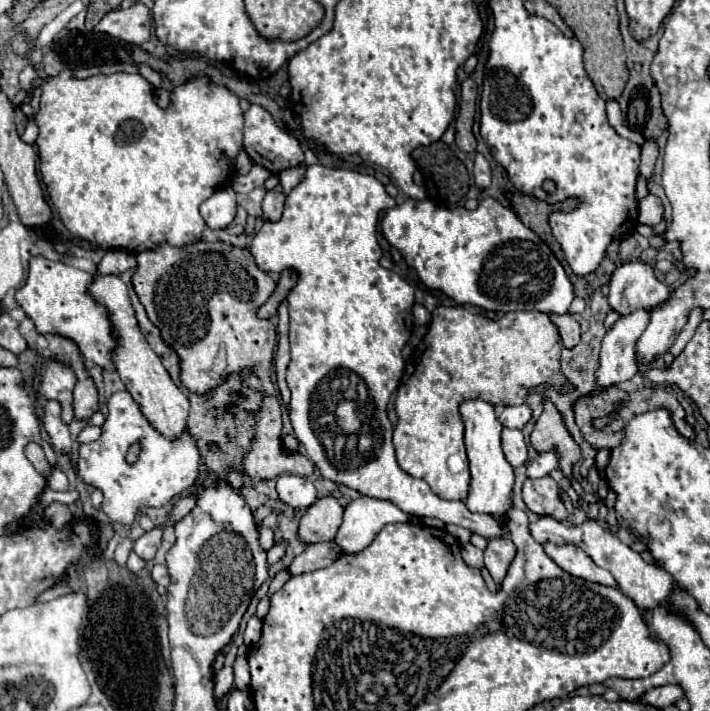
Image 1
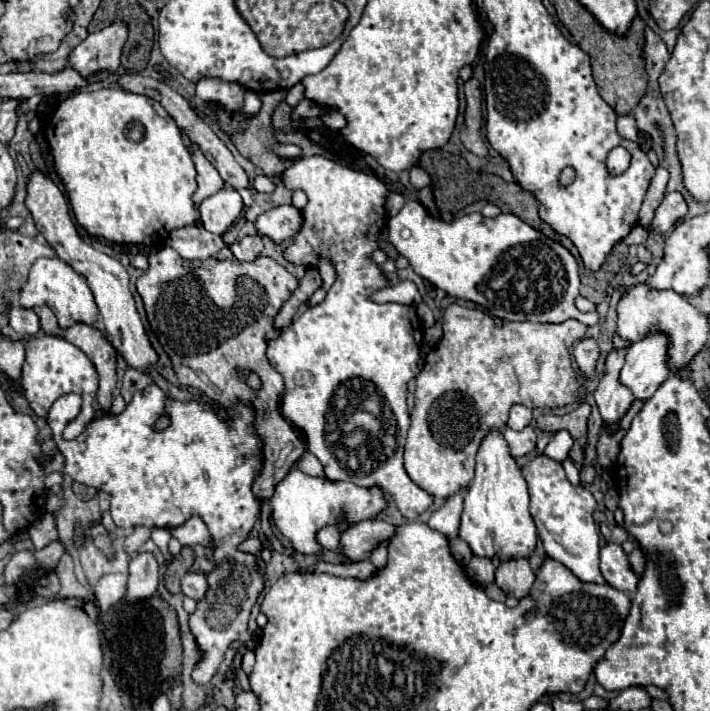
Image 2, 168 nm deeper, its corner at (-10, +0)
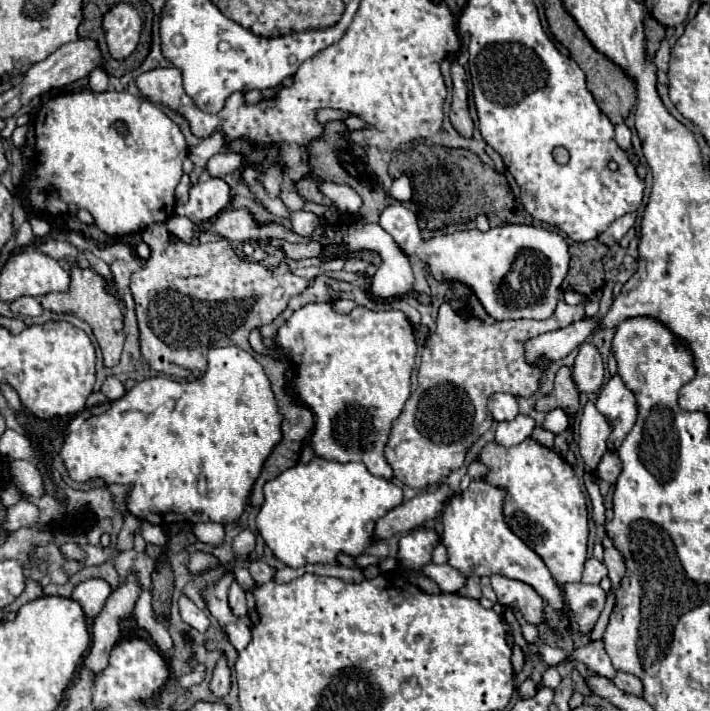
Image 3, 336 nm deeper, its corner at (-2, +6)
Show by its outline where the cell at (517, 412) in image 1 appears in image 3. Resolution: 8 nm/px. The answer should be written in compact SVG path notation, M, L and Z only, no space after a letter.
M493 394L493 396L489 398L489 410L491 410L491 416L493 416L497 422L513 420L513 418L519 414L517 398L511 396L511 394Z

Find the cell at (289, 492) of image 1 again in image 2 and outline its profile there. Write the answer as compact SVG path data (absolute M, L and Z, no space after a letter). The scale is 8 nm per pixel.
M293 468L283 480L277 482L275 494L269 500L271 510L273 510L273 522L291 542L295 552L313 556L321 554L323 546L317 542L317 532L325 526L339 524L339 516L351 526L363 522L363 520L373 520L379 512L387 510L389 500L385 498L385 492L379 486L371 488L361 488L353 482L333 482L329 478L313 478L303 474L299 468Z

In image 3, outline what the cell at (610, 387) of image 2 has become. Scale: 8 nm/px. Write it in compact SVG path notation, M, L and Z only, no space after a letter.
M587 402L583 416L581 416L581 440L579 440L579 454L585 462L585 468L595 472L597 462L607 452L607 438L611 434L611 424L599 416L599 410L593 402Z

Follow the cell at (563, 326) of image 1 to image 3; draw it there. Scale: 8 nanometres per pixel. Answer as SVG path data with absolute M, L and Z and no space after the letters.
M583 342L577 348L577 356L575 356L575 364L573 364L573 382L577 384L579 390L599 392L599 388L605 382L603 374L605 372L603 372L603 362L599 356L599 350L593 344Z

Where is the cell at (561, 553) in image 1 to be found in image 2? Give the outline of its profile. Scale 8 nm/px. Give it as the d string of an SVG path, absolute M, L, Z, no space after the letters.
M545 454L533 456L521 468L521 472L529 486L529 496L531 496L529 512L533 516L533 522L537 526L547 556L569 568L581 582L603 584L599 568L600 536L593 518L597 502L593 494L581 484L573 486L565 476L563 466L547 458Z

